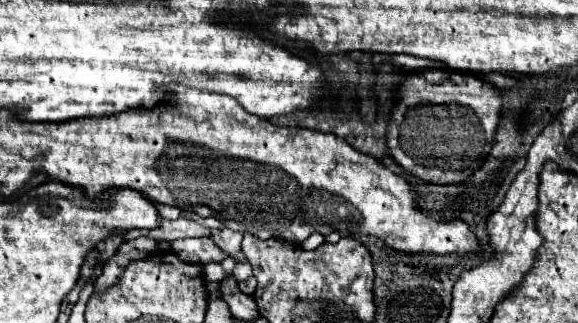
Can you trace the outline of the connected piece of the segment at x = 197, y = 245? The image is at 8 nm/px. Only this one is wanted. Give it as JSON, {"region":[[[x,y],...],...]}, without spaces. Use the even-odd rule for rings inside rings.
{"region":[[[210,236],[174,240],[172,252],[176,252],[176,256],[180,256],[180,260],[184,260],[184,262],[192,262],[192,264],[200,264],[200,266],[204,266],[208,262],[222,262],[222,258],[228,256],[228,254],[224,254],[224,250],[220,250],[212,242]]]}

